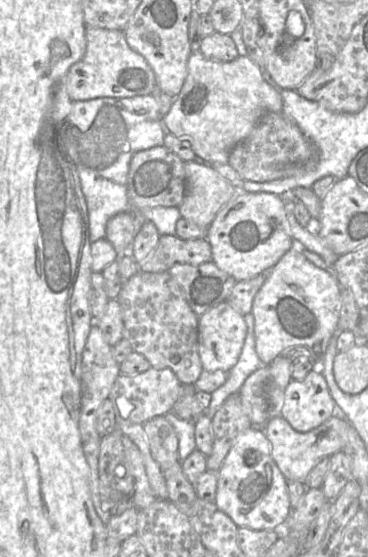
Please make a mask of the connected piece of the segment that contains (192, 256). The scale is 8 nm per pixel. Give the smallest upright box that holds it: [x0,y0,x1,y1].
[139,235,211,273]

